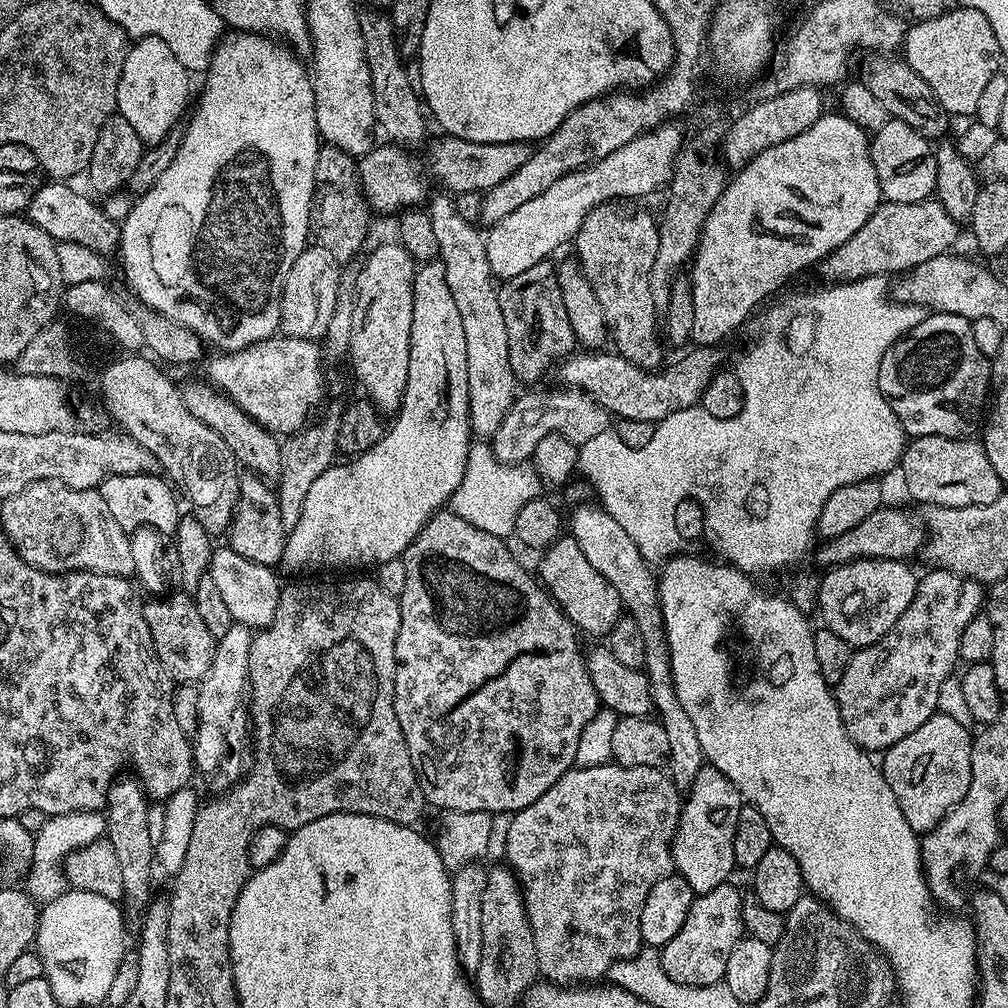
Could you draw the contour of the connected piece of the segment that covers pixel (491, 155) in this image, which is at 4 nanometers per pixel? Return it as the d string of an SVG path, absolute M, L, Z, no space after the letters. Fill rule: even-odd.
M441 135L441 140L432 144L432 176L449 193L488 192L494 186L506 182L514 170L519 170L528 161L533 145L522 142L470 142L457 136Z

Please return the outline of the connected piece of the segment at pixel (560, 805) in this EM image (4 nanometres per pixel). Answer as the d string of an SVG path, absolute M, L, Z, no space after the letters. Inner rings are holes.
M615 762L581 768L573 766L568 769L538 802L526 806L515 813L508 821L508 833L504 839L503 855L508 855L507 867L516 874L520 887L524 889L524 905L530 922L530 930L534 934L534 950L538 954L540 976L545 981L561 986L580 986L585 982L596 982L599 976L607 977L611 973L613 964L619 960L628 960L637 956L642 947L642 902L646 902L646 894L650 894L654 882L666 878L673 871L672 839L680 821L682 807L682 793L674 786L672 777L667 771L650 766L622 766Z

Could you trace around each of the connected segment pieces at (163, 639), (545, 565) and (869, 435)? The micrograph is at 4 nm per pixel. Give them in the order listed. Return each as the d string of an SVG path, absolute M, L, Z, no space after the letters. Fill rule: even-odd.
M183 590L174 592L149 599L149 604L147 601L143 605L146 626L150 626L150 638L154 642L158 662L169 677L177 685L196 684L210 670L217 637L206 630L206 625L198 614L195 599Z
M570 534L561 535L560 539L552 543L549 548L543 549L541 556L544 557L540 560L539 583L544 591L551 596L552 601L560 607L566 619L581 633L589 632L592 636L607 638L610 630L620 621L622 615L618 590L614 590L614 586L610 586L610 582L606 582L606 578L602 578L602 574L598 574L598 570L594 570L594 566L590 566L586 554L582 554L582 550L578 550L578 542Z
M871 276L861 280L852 280L849 284L832 284L824 286L821 292L804 292L801 296L779 297L781 308L776 313L768 312L764 316L764 333L760 340L756 340L748 348L748 353L734 365L736 377L744 391L744 405L736 416L725 420L714 418L702 406L678 410L670 414L664 420L656 424L654 436L642 449L630 449L625 443L619 441L619 436L614 430L609 430L590 438L590 442L579 445L578 448L578 472L584 475L592 483L594 491L600 495L599 503L626 530L626 535L638 546L638 554L646 558L653 566L663 565L669 559L668 536L674 533L674 510L678 502L683 500L696 500L704 511L704 535L703 539L717 552L717 557L723 558L734 568L749 574L756 572L768 572L771 568L788 568L796 564L804 555L811 553L814 548L812 539L817 539L816 523L818 514L822 514L822 506L826 506L826 498L834 494L847 484L853 484L859 480L870 480L883 477L883 472L888 472L900 463L900 456L904 453L906 433L900 425L900 419L890 410L886 398L880 392L878 386L878 366L890 350L890 346L896 343L901 336L908 335L908 331L923 322L926 312L918 304L902 304L895 299L889 298L890 284L883 276Z

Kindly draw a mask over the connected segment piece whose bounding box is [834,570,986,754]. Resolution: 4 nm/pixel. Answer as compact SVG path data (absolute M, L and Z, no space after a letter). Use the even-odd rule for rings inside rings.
M928 570L925 576L919 577L910 606L902 610L902 618L894 622L891 630L878 642L853 651L846 666L846 674L842 674L842 678L834 686L834 695L840 717L846 726L846 734L850 734L859 748L869 754L883 753L890 746L902 742L906 734L914 734L914 730L918 730L922 722L937 715L938 690L942 690L942 682L946 682L946 678L957 671L956 664L960 660L958 642L962 642L962 630L966 630L970 618L978 615L985 600L985 585L969 576Z

